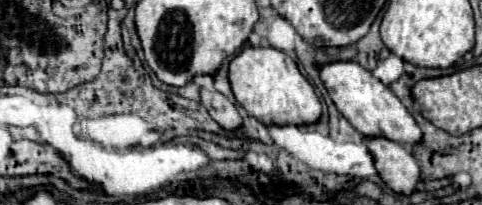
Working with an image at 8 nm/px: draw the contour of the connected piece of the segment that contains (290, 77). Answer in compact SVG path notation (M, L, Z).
M245 48L229 64L229 80L237 102L265 126L301 126L315 124L321 118L321 102L299 72L295 60L277 48Z

